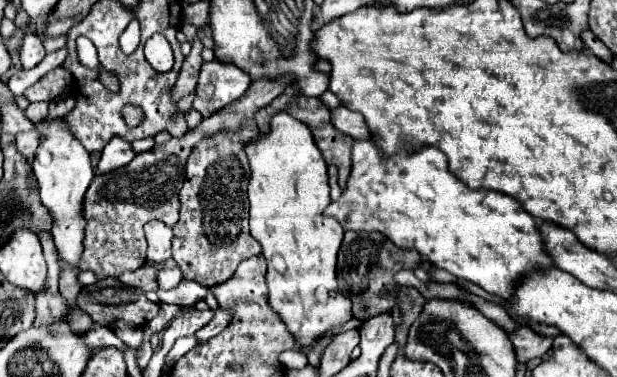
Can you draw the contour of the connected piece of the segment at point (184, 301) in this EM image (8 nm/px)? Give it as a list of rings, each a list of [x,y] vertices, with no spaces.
[[[181,280],[179,286],[175,286],[173,290],[157,290],[159,300],[163,300],[165,304],[175,304],[179,308],[193,308],[199,300],[203,300],[207,294],[205,286],[199,286],[193,280]]]

